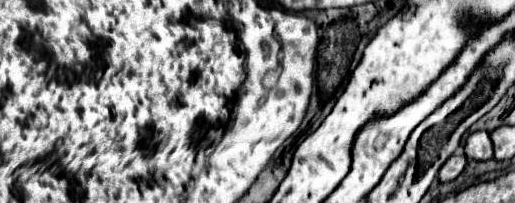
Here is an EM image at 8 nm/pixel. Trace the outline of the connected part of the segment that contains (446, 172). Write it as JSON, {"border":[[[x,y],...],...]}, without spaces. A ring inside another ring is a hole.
{"border":[[[452,155],[452,157],[440,167],[440,181],[452,181],[452,179],[456,179],[456,177],[464,171],[466,163],[468,163],[466,155]]]}

